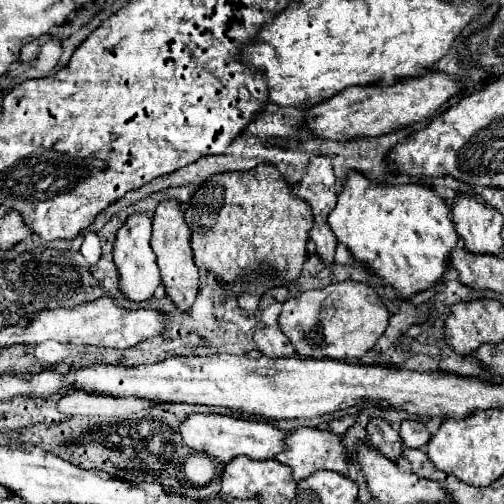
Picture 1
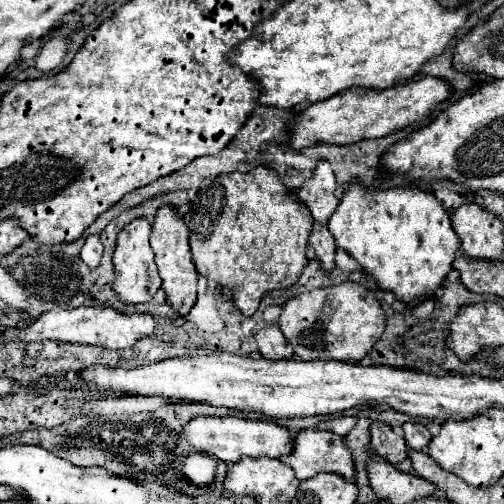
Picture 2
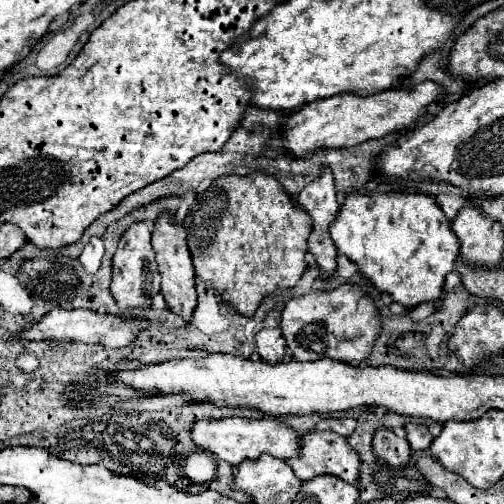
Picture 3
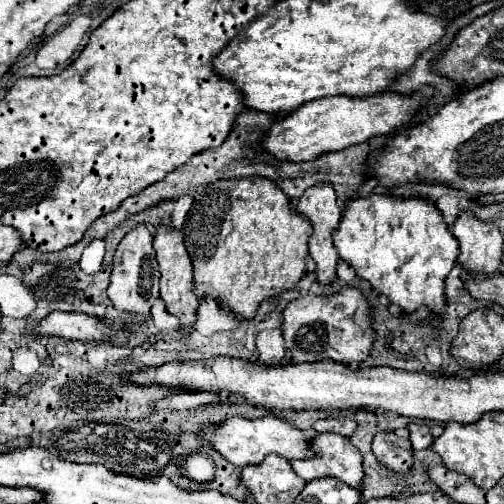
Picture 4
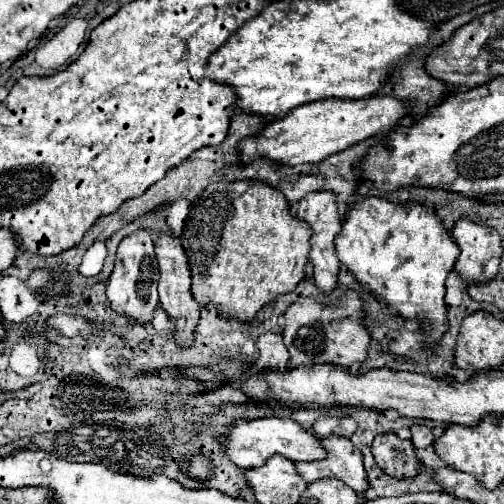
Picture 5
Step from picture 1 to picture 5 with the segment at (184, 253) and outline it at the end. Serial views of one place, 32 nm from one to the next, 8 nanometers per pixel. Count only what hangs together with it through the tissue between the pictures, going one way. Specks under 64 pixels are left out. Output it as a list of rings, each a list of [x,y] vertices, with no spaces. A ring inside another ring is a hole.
[[[162,234],[156,242],[156,258],[158,258],[158,268],[160,268],[160,282],[158,282],[158,292],[160,292],[160,306],[168,314],[168,318],[176,318],[174,324],[174,334],[176,334],[176,344],[186,348],[194,342],[194,332],[200,320],[200,306],[192,300],[190,292],[190,272],[188,272],[188,258],[184,256],[184,248],[180,244],[180,238],[174,238],[170,234]]]

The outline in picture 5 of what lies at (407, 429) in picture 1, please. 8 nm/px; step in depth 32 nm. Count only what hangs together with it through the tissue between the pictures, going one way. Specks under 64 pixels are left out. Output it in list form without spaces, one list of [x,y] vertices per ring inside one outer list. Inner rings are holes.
[[[418,424],[412,426],[412,444],[416,448],[426,448],[426,446],[434,444],[434,440],[436,438],[428,426],[418,426]]]

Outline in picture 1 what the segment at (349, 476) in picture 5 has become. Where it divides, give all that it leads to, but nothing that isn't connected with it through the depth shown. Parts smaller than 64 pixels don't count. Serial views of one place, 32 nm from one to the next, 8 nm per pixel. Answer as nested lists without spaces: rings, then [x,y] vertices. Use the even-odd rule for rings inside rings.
[[[298,428],[298,430],[290,432],[286,438],[286,452],[278,454],[276,460],[280,460],[282,464],[292,468],[296,482],[312,476],[318,470],[332,470],[332,472],[338,472],[342,476],[348,476],[348,472],[350,472],[348,470],[350,458],[348,458],[344,444],[342,444],[342,438],[332,434],[332,432],[318,430],[318,428]]]

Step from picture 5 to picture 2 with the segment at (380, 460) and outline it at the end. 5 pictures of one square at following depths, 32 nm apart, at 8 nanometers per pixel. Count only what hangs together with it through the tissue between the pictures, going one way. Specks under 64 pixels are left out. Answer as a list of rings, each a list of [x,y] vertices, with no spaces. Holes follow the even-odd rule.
[[[376,422],[372,426],[372,450],[390,462],[392,466],[398,466],[402,460],[408,458],[408,446],[406,442],[384,422]]]

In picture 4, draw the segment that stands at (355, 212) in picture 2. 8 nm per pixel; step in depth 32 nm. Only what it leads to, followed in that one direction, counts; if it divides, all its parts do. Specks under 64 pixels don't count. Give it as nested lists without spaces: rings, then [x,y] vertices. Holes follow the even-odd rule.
[[[380,194],[350,200],[340,218],[340,228],[334,232],[334,246],[340,260],[348,262],[358,278],[368,280],[378,294],[386,296],[406,316],[420,306],[426,306],[434,318],[444,316],[444,280],[456,264],[458,244],[432,202]]]

